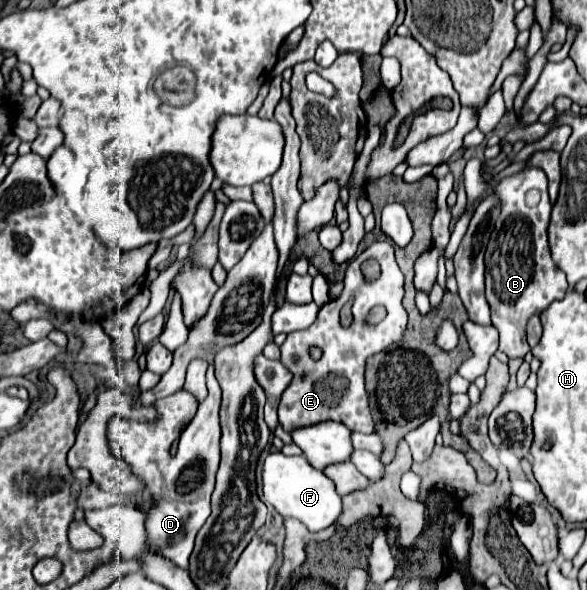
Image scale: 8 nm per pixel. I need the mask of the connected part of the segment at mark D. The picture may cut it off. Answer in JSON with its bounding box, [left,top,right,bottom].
[107,366,221,568]

